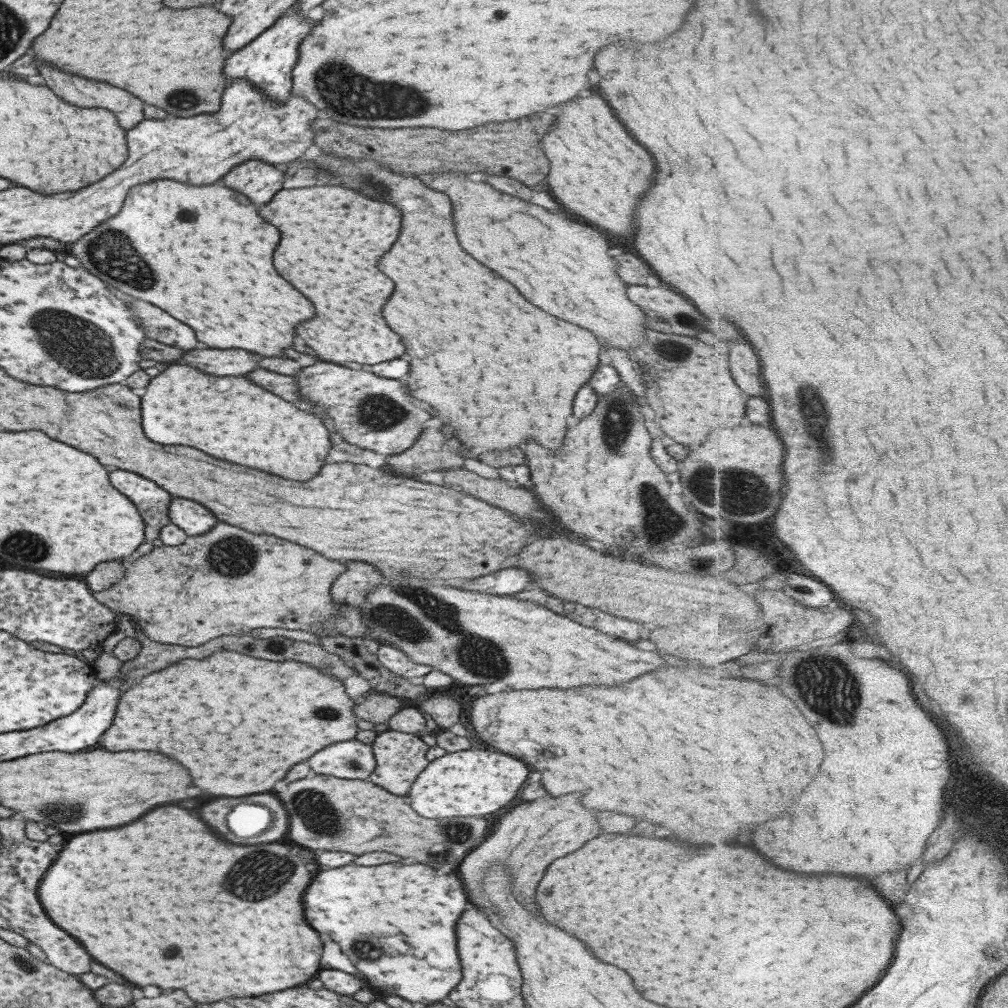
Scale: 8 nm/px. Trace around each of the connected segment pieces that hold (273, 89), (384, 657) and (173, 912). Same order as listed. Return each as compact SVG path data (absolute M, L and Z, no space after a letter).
M296 2L283 13L267 30L257 35L249 44L235 50L224 60L222 73L227 82L244 78L251 86L260 90L268 100L285 102L290 95L292 78L290 70L297 60L298 46L311 30L309 19L294 10Z
M380 645L376 652L376 659L388 671L409 680L420 680L431 670L429 665L414 663L404 652L389 645Z
M163 806L157 810L151 810L137 818L135 822L129 822L119 828L111 830L97 830L97 832L85 832L69 838L69 842L61 848L49 870L40 878L37 894L44 913L51 918L55 926L65 930L69 936L77 938L85 952L103 964L105 968L117 972L125 980L137 984L137 986L159 986L159 988L171 988L171 990L185 990L193 1002L209 1004L223 998L243 998L253 994L267 994L277 992L285 988L293 988L301 982L311 980L313 974L317 974L319 968L319 956L321 956L321 940L315 930L311 930L303 920L303 906L301 906L301 894L307 888L311 880L311 874L303 868L303 860L299 856L289 854L289 848L283 844L261 844L261 846L235 846L225 840L219 840L201 820L193 818L187 810L177 806Z

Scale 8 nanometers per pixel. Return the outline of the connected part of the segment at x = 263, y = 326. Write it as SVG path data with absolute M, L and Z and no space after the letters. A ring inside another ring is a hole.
M165 178L133 186L121 210L101 226L95 226L91 234L67 244L67 253L75 256L89 274L109 286L145 300L187 324L195 332L197 342L209 348L241 348L265 358L275 358L283 356L283 350L291 346L295 326L313 318L311 302L271 266L277 240L277 228L261 220L243 194L219 182L193 186Z

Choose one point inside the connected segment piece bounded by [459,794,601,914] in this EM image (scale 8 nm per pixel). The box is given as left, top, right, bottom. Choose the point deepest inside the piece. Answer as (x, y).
(532, 835)

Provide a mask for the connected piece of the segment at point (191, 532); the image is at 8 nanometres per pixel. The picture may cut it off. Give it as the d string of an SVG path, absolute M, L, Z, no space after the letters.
M172 498L168 506L168 522L179 526L186 536L197 536L211 529L217 520L197 502Z

